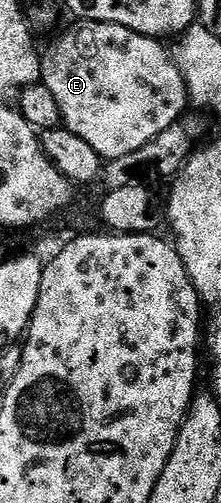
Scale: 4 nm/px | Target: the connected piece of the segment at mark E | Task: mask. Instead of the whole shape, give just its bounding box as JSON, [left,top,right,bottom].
[40,20,190,161]

